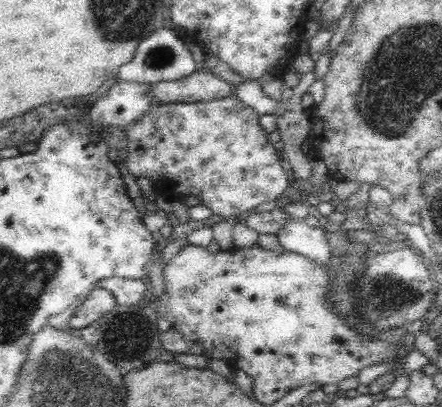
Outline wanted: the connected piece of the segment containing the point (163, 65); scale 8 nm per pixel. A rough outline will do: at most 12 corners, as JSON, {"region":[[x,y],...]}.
{"region":[[162,27],[140,41],[117,83],[150,86],[192,76],[183,36]]}

